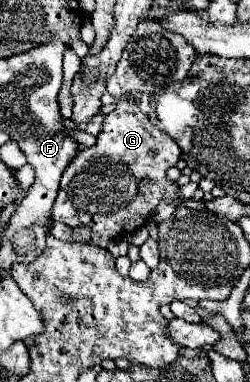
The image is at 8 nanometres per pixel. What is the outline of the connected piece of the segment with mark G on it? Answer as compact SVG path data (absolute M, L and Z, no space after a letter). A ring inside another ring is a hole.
M123 93L117 107L105 115L97 143L81 149L71 165L67 165L55 199L53 217L69 227L91 227L93 245L107 247L111 239L143 227L159 201L179 199L177 183L167 183L165 177L167 169L173 167L179 157L181 149L175 141L159 131L139 109L139 93Z

